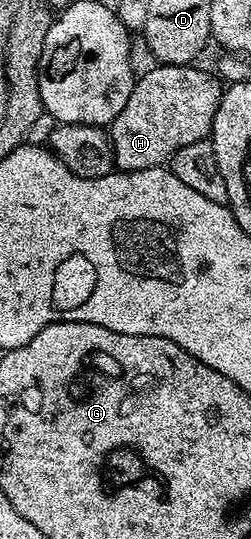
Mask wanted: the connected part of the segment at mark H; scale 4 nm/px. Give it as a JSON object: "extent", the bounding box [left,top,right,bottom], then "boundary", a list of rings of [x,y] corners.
{"extent":[109,64,224,172],"boundary":[[[159,64],[158,66],[154,66],[155,68],[151,68],[148,70],[147,73],[140,75],[138,79],[135,81],[135,85],[133,86],[133,90],[129,94],[129,102],[125,102],[125,110],[121,110],[121,114],[117,114],[117,118],[111,121],[109,125],[109,135],[111,137],[111,151],[115,157],[115,168],[121,172],[136,172],[137,170],[145,170],[146,168],[161,168],[164,167],[170,161],[170,158],[173,154],[177,154],[177,150],[181,150],[181,146],[189,146],[189,142],[197,142],[198,140],[205,140],[208,139],[211,135],[211,127],[213,126],[213,118],[217,114],[217,106],[221,102],[221,98],[223,97],[224,89],[222,87],[219,88],[220,81],[216,79],[214,75],[213,77],[210,76],[207,72],[202,72],[201,69],[195,68],[199,66],[192,66],[191,64]]]}

